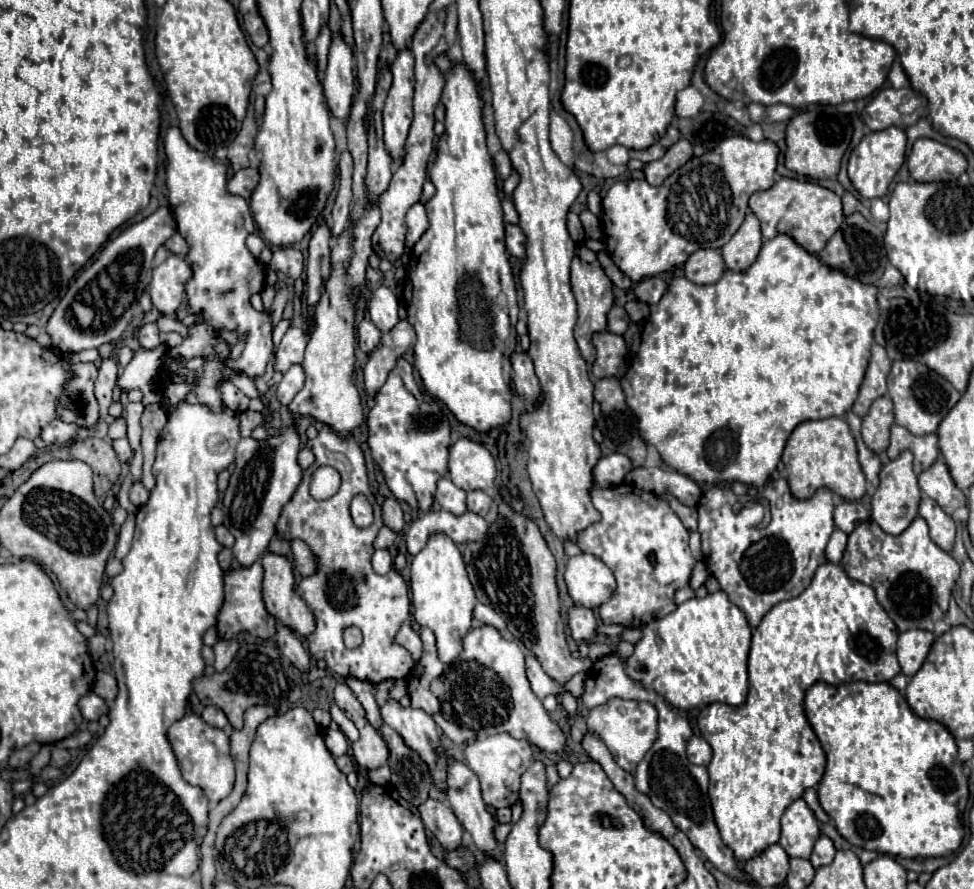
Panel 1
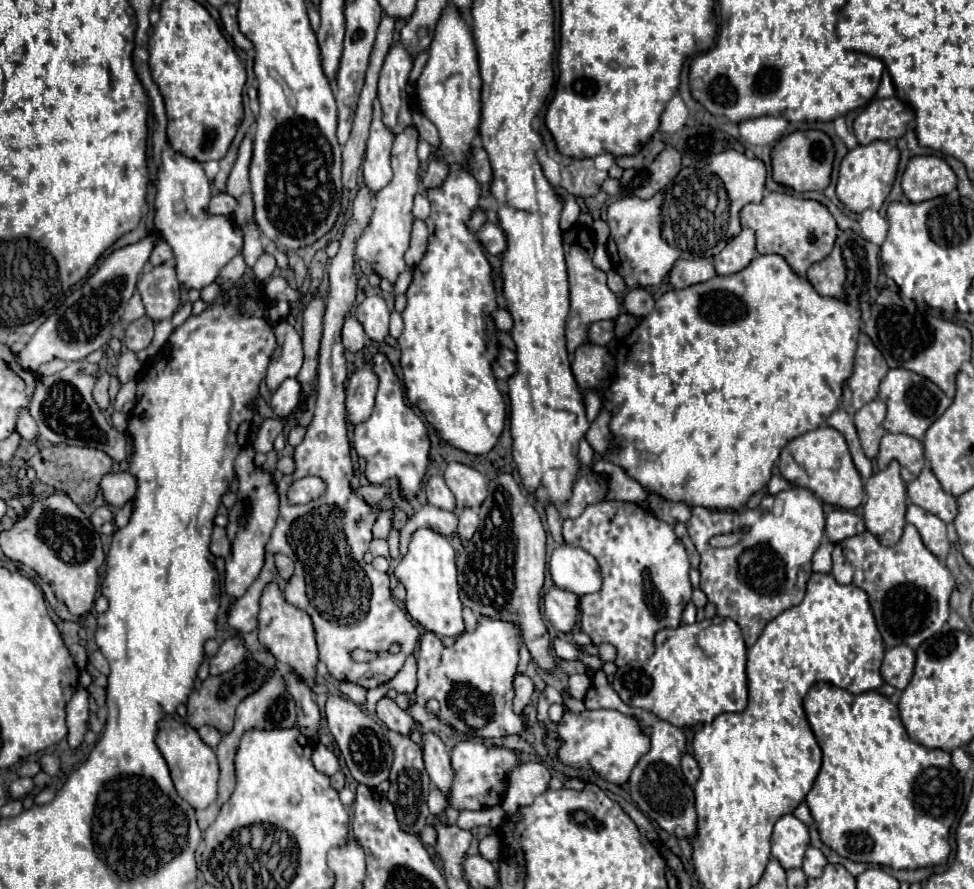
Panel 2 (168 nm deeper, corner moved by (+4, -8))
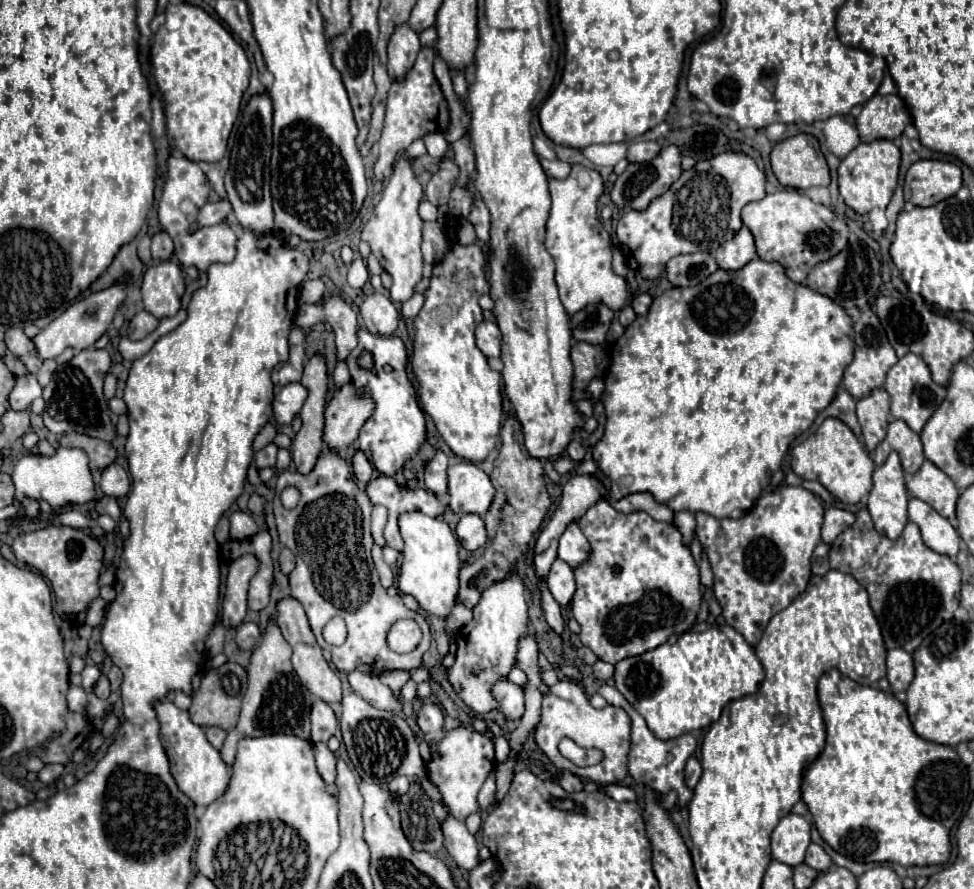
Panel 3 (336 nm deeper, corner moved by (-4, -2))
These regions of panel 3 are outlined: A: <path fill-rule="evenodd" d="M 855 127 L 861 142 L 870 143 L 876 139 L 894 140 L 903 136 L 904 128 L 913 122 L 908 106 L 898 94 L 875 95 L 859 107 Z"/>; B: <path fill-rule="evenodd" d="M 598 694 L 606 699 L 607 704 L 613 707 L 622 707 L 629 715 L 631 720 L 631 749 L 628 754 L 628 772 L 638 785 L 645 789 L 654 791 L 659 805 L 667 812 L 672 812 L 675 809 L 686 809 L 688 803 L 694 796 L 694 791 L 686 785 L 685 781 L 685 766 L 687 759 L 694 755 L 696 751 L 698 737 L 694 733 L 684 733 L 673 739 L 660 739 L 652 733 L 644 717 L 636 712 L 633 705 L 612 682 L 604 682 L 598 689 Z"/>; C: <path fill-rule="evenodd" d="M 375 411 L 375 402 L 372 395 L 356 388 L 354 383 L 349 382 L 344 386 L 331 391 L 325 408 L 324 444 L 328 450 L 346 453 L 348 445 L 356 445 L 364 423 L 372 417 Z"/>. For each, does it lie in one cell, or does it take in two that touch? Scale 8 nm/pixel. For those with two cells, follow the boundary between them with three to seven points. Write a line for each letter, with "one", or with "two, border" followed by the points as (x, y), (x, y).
A: one
B: one
C: one

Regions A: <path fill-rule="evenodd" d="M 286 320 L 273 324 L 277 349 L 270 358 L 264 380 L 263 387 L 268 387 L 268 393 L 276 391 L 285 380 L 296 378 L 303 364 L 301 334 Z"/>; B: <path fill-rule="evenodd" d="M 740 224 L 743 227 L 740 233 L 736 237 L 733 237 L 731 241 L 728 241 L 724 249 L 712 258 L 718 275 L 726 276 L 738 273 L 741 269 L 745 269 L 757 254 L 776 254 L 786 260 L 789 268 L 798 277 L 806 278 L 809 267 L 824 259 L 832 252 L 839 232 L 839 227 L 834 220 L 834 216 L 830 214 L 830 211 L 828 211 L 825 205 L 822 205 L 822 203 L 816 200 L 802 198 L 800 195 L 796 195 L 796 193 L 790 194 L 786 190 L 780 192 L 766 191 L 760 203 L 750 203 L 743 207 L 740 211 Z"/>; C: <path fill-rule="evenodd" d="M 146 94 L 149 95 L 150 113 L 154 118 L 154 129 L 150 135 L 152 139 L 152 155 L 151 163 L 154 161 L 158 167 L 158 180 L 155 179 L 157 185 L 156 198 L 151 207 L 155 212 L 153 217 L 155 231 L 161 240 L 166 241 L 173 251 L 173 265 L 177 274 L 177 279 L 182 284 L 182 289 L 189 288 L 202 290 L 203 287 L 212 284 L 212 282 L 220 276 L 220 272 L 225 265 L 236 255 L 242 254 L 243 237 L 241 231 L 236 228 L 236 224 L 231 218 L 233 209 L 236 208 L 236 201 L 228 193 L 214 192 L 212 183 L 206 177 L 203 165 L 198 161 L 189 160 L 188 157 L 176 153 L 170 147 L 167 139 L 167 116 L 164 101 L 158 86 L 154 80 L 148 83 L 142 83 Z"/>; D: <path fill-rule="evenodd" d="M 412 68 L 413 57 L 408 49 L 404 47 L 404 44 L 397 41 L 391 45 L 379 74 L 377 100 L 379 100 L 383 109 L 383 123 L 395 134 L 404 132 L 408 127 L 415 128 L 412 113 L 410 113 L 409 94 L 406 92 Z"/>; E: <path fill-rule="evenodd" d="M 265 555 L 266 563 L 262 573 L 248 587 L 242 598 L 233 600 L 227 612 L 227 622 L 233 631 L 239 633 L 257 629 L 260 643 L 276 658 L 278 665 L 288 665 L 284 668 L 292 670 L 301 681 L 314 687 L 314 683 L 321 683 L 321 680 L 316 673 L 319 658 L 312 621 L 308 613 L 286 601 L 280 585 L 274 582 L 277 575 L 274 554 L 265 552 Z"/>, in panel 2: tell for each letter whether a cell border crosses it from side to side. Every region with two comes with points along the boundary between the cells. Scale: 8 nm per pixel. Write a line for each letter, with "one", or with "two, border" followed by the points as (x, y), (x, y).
A: one
B: two, border (743, 228), (745, 226), (748, 227), (754, 234), (755, 251), (757, 253)
C: two, border (212, 192), (207, 204), (207, 212), (210, 215), (230, 216)
D: one
E: two, border (273, 582), (270, 582), (261, 592), (258, 601), (257, 628)

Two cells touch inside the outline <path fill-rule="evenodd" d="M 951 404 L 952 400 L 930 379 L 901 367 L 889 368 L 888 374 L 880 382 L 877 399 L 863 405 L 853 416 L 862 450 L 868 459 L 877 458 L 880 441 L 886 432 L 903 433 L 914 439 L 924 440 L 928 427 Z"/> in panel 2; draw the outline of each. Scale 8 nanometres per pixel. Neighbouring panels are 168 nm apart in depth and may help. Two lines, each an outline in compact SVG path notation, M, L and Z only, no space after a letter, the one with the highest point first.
M901 367L889 368L880 382L877 398L887 407L883 424L886 432L903 433L918 440L924 440L928 427L952 404L952 400L930 379Z
M877 398L863 405L853 416L862 450L868 459L877 458L879 453L880 441L886 434L883 426L886 413L886 405Z

